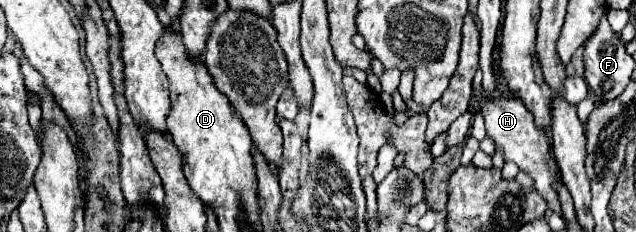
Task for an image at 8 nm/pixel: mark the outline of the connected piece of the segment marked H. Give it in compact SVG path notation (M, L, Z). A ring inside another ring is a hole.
M483 99L481 113L485 117L487 135L493 137L497 147L503 147L505 161L513 161L519 165L521 171L531 173L531 177L535 179L537 191L547 199L549 209L559 215L561 205L557 201L557 191L553 185L561 181L561 173L559 173L557 161L553 159L553 145L551 145L549 133L535 125L533 115L529 115L529 109L521 103L521 99Z

